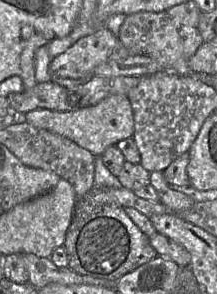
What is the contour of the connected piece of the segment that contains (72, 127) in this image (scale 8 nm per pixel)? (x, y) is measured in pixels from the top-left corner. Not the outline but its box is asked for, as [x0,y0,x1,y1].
[16,94,134,157]

